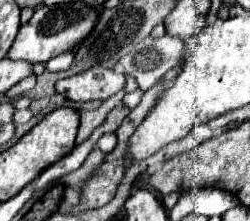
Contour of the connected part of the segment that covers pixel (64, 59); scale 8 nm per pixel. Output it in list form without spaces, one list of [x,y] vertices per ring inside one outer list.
[[[68,50],[66,54],[58,54],[56,58],[52,58],[52,60],[46,64],[46,68],[48,68],[50,72],[68,70],[68,68],[70,68],[70,64],[72,64],[72,60],[74,60],[74,50]]]

